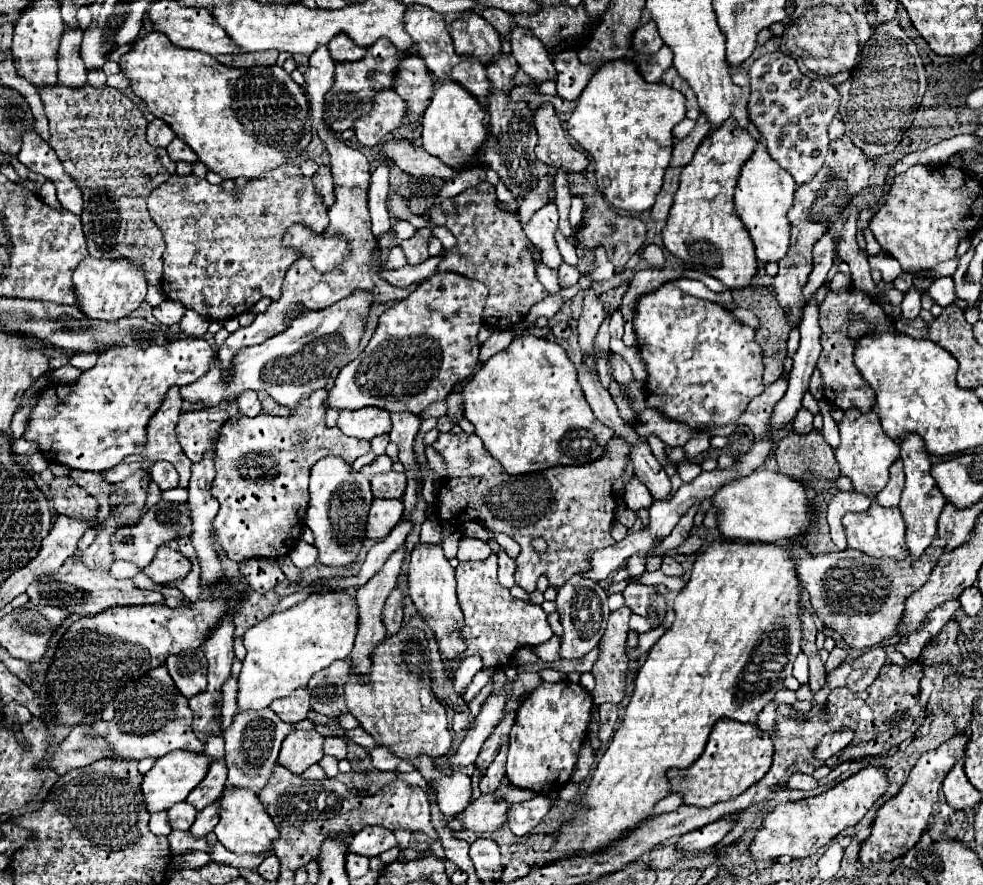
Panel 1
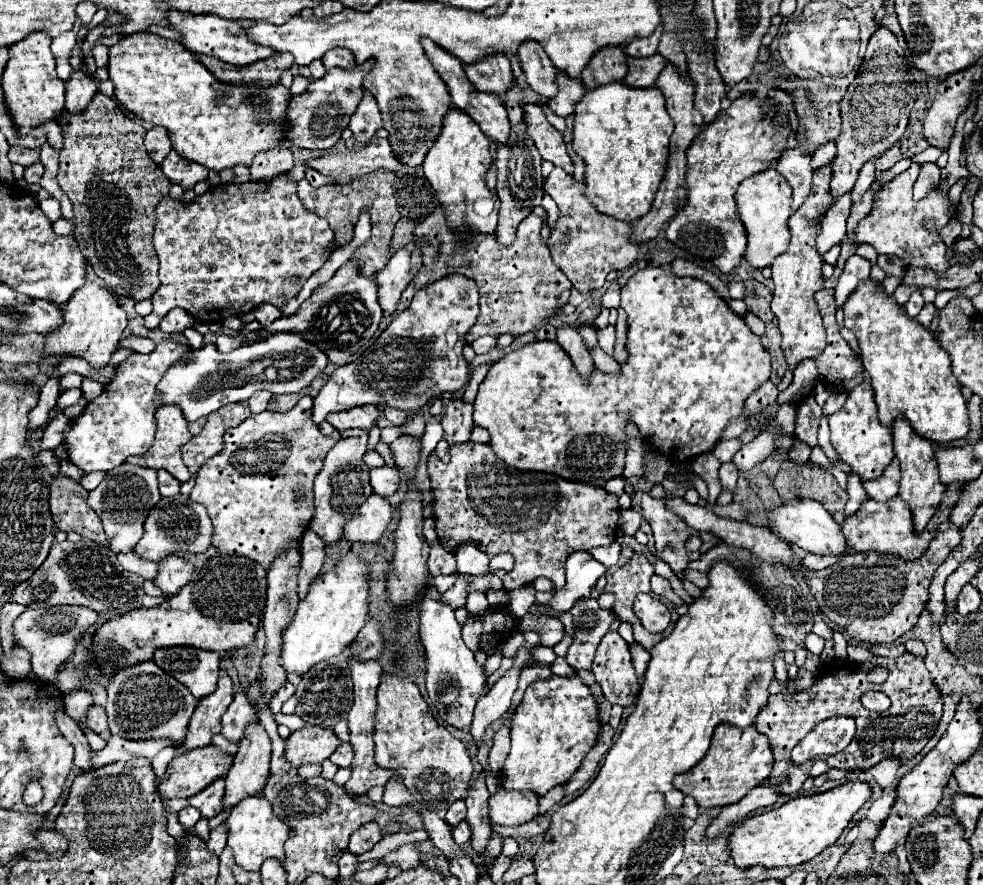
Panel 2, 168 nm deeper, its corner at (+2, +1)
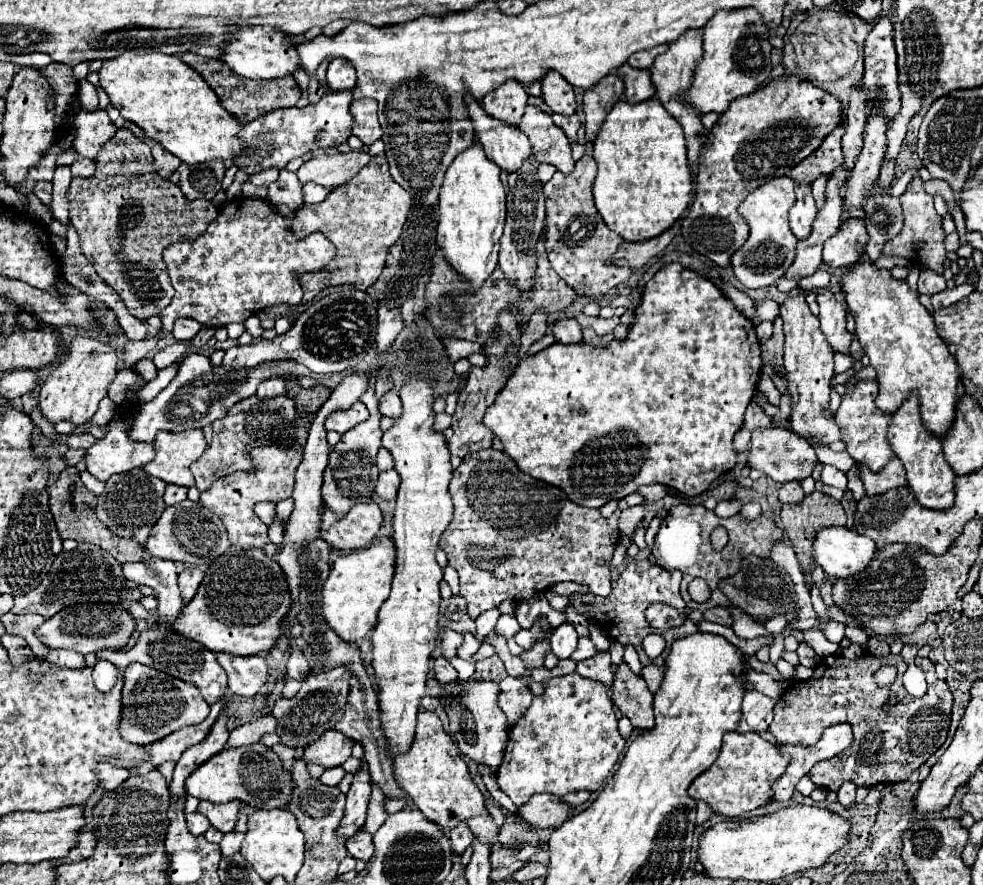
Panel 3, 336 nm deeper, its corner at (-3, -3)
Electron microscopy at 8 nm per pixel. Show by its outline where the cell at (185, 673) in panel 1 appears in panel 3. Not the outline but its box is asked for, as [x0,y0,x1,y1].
[96,624,226,704]

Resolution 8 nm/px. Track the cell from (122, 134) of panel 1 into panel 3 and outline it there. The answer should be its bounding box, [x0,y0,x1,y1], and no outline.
[68,128,218,320]

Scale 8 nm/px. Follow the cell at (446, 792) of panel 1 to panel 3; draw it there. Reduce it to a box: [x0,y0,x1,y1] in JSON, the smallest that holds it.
[448,822,474,854]

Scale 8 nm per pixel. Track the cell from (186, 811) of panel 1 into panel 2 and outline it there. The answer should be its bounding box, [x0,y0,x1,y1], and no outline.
[179,806,201,828]

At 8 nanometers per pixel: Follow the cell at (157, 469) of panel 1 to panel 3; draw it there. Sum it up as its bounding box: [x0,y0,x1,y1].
[164,484,188,506]

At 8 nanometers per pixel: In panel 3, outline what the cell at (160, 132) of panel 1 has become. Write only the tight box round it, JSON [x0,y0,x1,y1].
[152,142,180,178]

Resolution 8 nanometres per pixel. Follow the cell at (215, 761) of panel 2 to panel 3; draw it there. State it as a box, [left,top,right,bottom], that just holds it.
[186,742,290,808]

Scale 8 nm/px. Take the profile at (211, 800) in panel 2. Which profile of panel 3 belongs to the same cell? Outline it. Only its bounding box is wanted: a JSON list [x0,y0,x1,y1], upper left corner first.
[198,800,240,834]

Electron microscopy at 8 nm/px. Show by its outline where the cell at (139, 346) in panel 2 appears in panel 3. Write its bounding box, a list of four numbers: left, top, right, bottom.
[152,342,186,368]

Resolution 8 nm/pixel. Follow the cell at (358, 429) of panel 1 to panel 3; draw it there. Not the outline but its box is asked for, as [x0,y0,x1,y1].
[324,402,368,434]

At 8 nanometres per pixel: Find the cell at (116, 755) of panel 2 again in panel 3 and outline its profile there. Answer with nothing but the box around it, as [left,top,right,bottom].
[144,698,226,766]

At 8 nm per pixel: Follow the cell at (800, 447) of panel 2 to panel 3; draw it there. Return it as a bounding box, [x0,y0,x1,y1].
[778,480,804,504]

